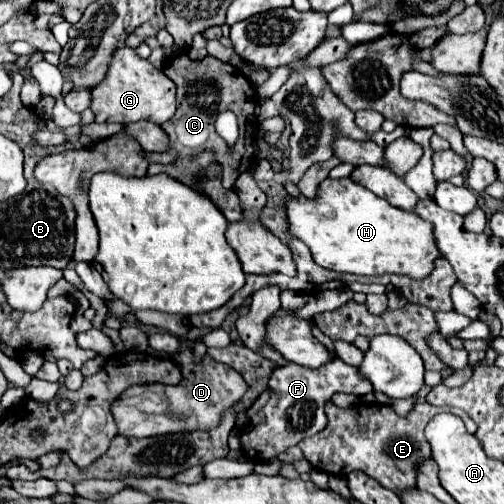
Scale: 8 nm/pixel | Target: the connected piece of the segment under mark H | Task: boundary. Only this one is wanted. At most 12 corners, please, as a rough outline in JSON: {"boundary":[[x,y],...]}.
{"boundary":[[351,179],[289,197],[317,265],[425,279],[433,225]]}

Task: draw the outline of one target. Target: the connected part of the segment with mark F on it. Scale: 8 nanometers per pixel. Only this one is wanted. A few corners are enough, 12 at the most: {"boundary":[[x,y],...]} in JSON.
{"boundary":[[289,363],[241,431],[249,461],[267,461],[327,425],[333,393],[371,393],[357,367]]}

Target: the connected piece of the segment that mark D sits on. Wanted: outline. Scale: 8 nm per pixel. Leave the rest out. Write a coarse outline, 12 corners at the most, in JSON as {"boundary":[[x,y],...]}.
{"boundary":[[181,349],[179,385],[113,401],[119,435],[213,429],[247,391],[237,371]]}

